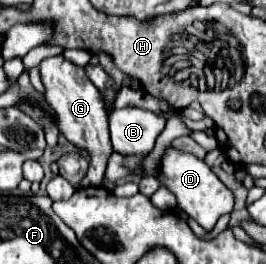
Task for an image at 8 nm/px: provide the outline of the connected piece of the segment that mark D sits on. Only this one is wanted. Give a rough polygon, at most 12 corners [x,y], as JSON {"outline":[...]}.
{"outline":[[166,149],[160,181],[210,231],[234,193],[202,159]]}

